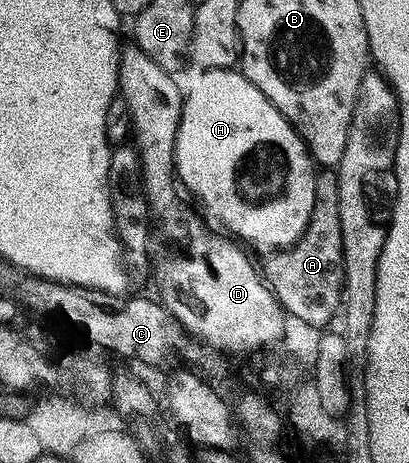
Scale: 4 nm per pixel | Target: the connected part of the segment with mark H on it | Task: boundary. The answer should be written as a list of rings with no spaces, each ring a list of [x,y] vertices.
[[[240,70],[232,71],[206,71],[198,74],[198,79],[194,81],[193,88],[188,88],[185,95],[185,108],[181,114],[181,127],[177,130],[177,150],[175,152],[175,175],[180,186],[185,187],[201,202],[201,207],[205,210],[205,215],[213,223],[218,223],[222,232],[228,233],[234,240],[248,245],[254,252],[265,251],[264,253],[276,253],[284,251],[301,240],[305,235],[305,230],[309,227],[309,222],[313,216],[313,210],[317,204],[317,177],[313,156],[309,154],[309,149],[298,135],[293,126],[271,105],[271,101],[255,85],[251,85],[249,78]]]

